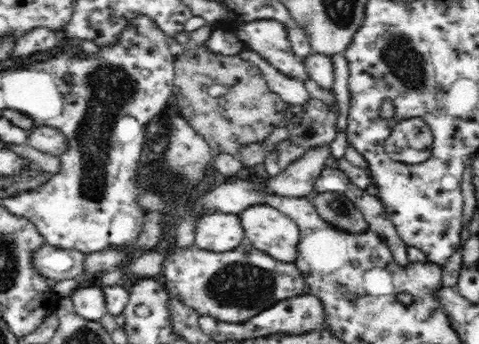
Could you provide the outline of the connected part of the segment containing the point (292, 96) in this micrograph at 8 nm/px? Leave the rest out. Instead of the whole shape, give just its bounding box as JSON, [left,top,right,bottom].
[238,46,312,106]

